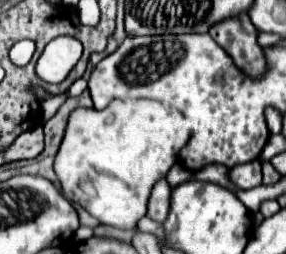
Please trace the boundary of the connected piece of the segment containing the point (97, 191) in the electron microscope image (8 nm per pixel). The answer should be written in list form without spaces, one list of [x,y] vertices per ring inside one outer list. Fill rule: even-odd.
[[[138,99],[124,105],[132,105],[132,119],[100,119],[100,111],[96,109],[76,109],[70,115],[64,141],[54,161],[54,171],[64,193],[80,203],[100,223],[118,229],[134,229],[138,219],[146,215],[146,203],[154,183],[162,179],[176,163],[178,151],[182,145],[186,145],[190,131],[186,127],[184,115],[174,107],[166,107],[164,103]]]

